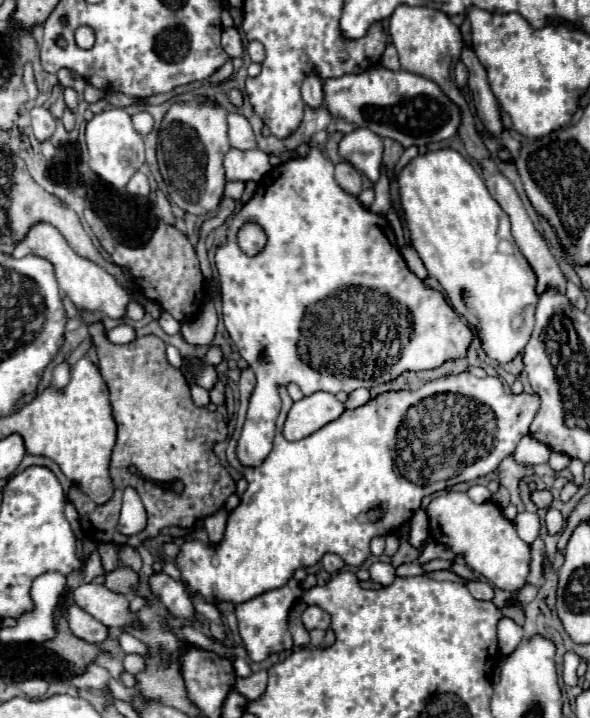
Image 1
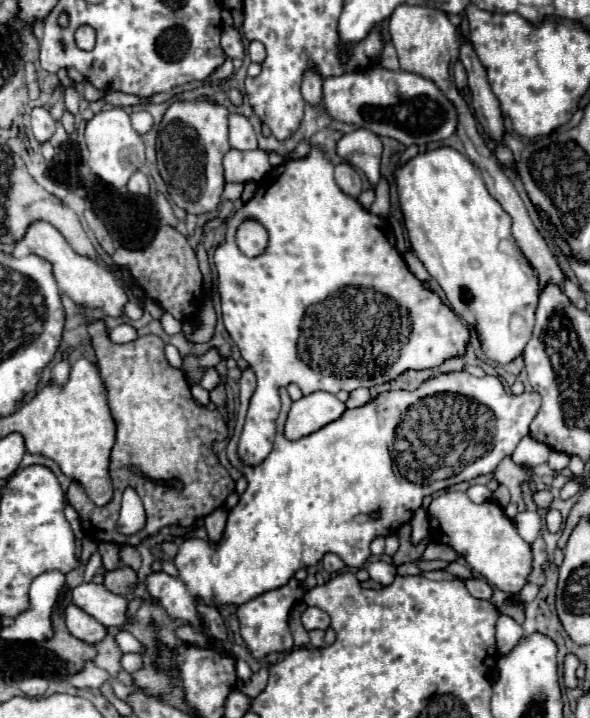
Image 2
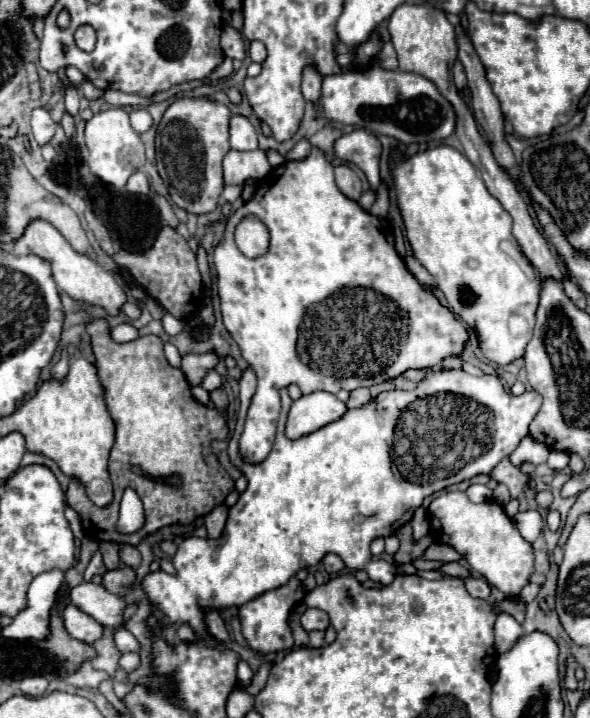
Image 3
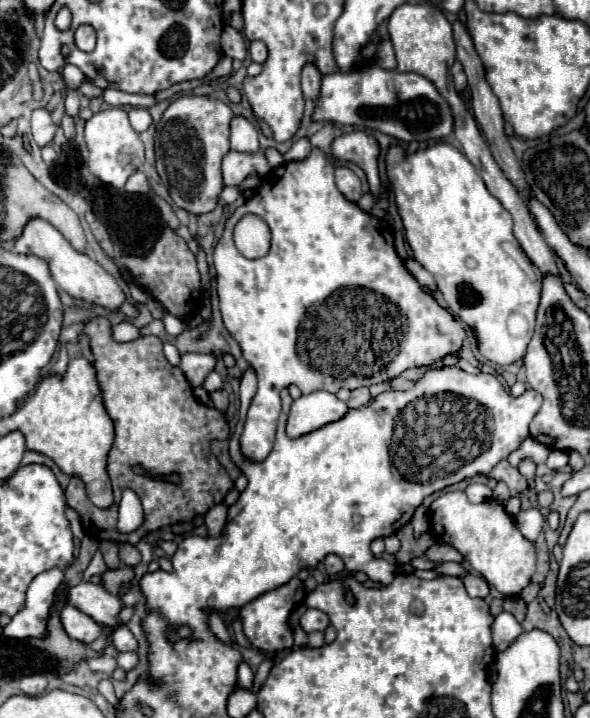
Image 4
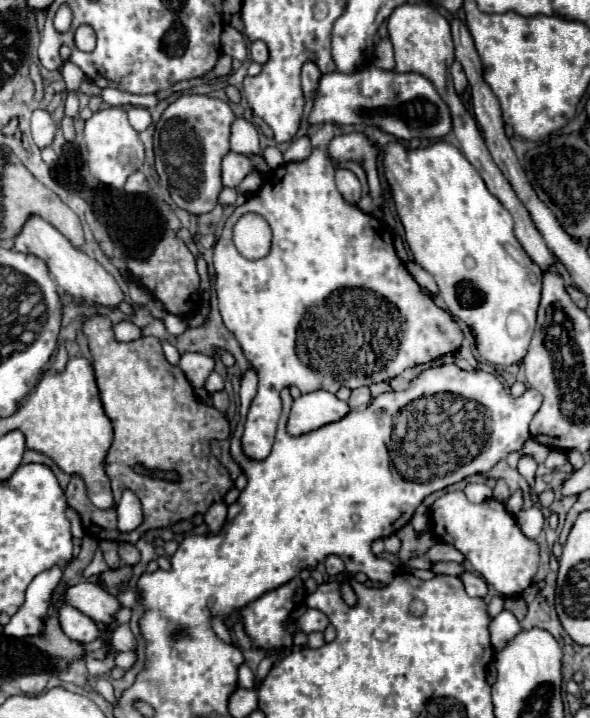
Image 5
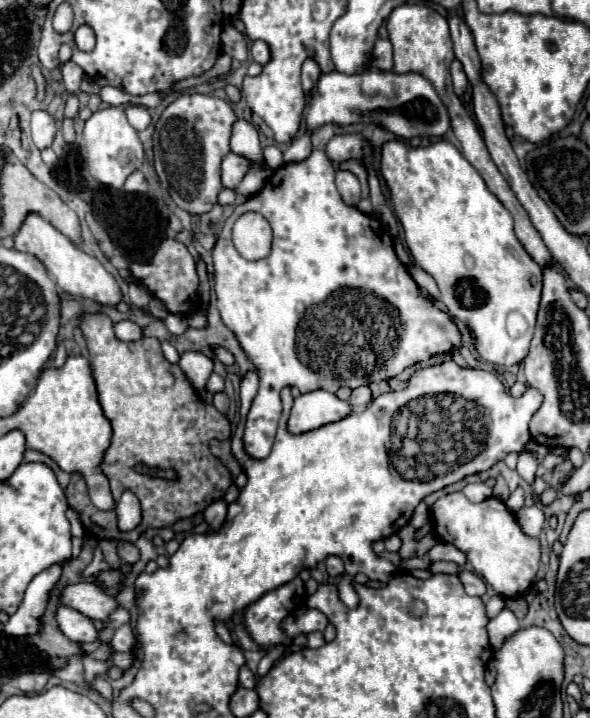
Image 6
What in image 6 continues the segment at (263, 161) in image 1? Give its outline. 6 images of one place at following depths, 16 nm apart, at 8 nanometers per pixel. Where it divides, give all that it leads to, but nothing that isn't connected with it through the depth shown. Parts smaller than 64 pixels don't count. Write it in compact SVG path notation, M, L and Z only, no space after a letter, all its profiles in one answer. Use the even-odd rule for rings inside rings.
M228 152L224 156L224 160L222 160L222 184L224 184L224 188L236 188L254 164L266 168L266 164L262 160L252 162L248 158L244 158L244 156Z

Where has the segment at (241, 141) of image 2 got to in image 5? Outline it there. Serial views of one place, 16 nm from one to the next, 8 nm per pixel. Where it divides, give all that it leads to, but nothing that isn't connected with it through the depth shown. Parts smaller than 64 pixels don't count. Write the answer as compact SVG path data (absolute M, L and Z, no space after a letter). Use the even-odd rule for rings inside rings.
M234 118L230 148L234 152L242 152L242 154L258 154L260 152L258 132L256 132L252 122L248 122L244 118Z

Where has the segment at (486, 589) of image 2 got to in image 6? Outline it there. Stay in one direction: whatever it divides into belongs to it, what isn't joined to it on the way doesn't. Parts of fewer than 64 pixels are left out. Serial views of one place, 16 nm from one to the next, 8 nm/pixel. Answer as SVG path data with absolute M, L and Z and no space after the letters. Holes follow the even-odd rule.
M462 570L462 572L458 574L458 578L460 578L460 582L464 584L464 588L466 588L466 592L468 592L470 596L484 596L484 594L486 594L486 584L484 584L484 580L482 580L480 576L476 576L474 572Z

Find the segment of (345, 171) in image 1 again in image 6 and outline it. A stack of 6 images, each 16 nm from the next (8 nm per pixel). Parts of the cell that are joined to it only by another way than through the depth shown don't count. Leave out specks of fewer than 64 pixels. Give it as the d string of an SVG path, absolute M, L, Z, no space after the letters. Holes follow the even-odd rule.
M338 170L336 172L336 186L338 186L338 192L346 204L356 206L360 202L360 182L352 172Z

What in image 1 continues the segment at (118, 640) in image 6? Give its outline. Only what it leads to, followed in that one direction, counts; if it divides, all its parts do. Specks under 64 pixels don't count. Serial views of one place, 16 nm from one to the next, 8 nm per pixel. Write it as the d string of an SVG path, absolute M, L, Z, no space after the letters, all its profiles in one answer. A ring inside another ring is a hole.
M124 632L124 634L120 636L120 646L122 646L124 652L128 652L128 654L140 654L142 658L148 658L148 654L150 654L148 644L136 640L136 638L134 638L132 634L128 634L128 632Z

